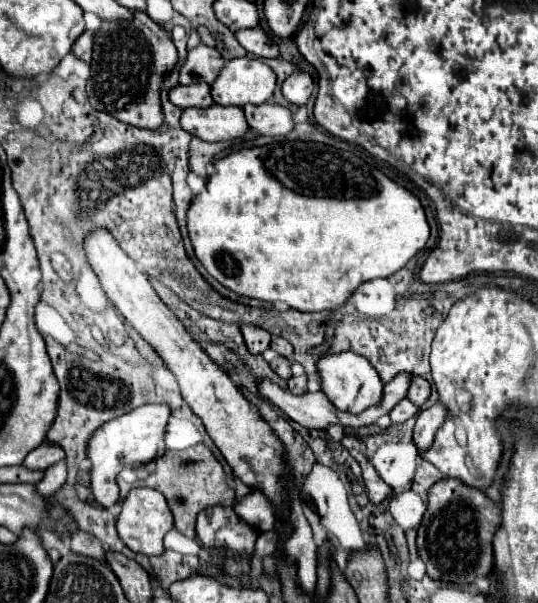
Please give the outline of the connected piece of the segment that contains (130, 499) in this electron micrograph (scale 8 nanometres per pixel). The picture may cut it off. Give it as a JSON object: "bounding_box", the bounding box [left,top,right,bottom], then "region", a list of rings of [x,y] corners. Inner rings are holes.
{"bounding_box":[117,487,173,555],"region":[[[135,487],[129,491],[129,495],[121,503],[121,515],[117,517],[117,531],[121,541],[133,549],[135,553],[143,555],[159,555],[163,553],[163,537],[173,527],[171,511],[167,509],[165,497],[149,487]]]}

